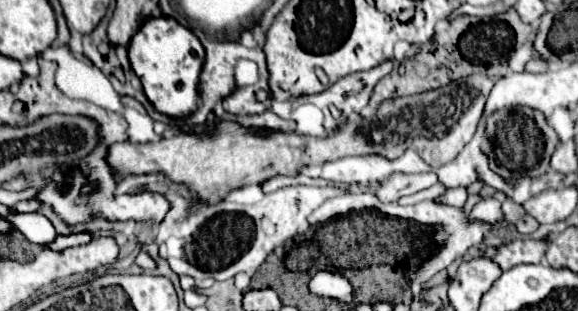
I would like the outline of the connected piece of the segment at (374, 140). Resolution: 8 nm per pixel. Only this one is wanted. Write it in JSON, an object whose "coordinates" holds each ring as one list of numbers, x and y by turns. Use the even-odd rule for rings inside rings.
{"coordinates":[[469,75,435,91,389,99,379,107,375,121,369,123,357,117,323,139,297,133,255,137,243,127,223,121,215,129,215,139,179,133,145,145,131,145,127,141,113,143,105,159,113,175,121,179,131,175,165,175,169,181,187,187,205,205,221,203,229,189,265,183,273,175,297,175,303,165,333,161,347,155,377,153,395,159,403,155,405,149,415,149,423,161,437,169,449,163,473,139,493,85,495,81,487,75]]}

